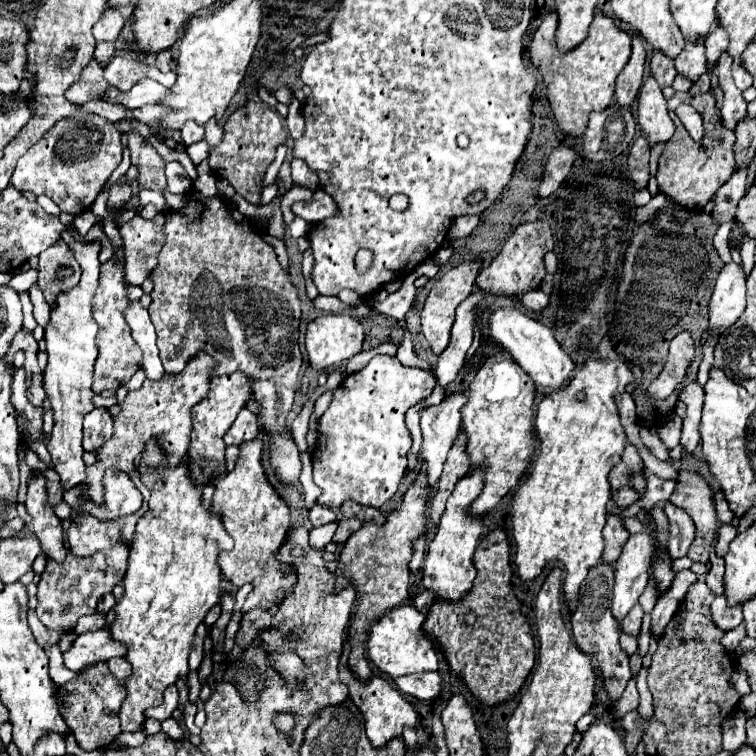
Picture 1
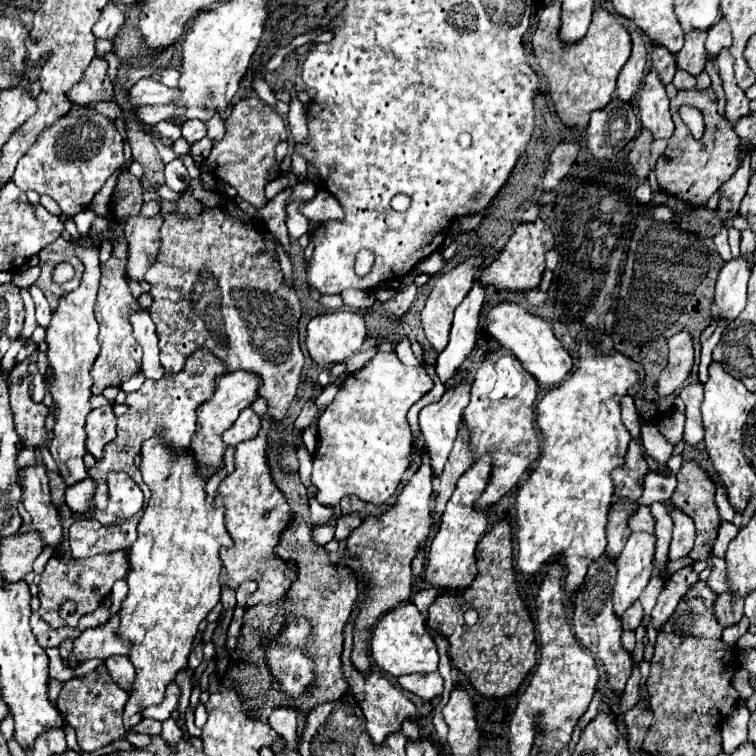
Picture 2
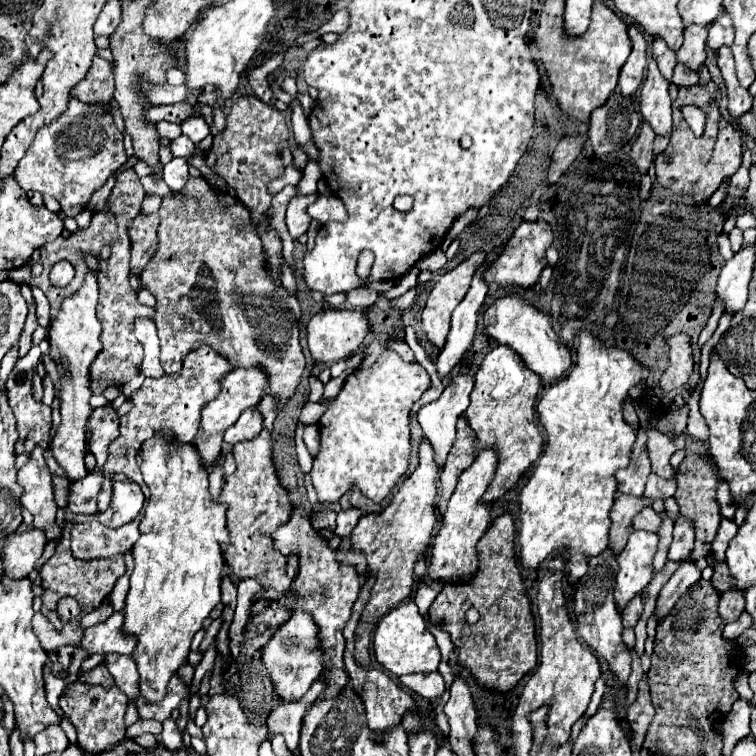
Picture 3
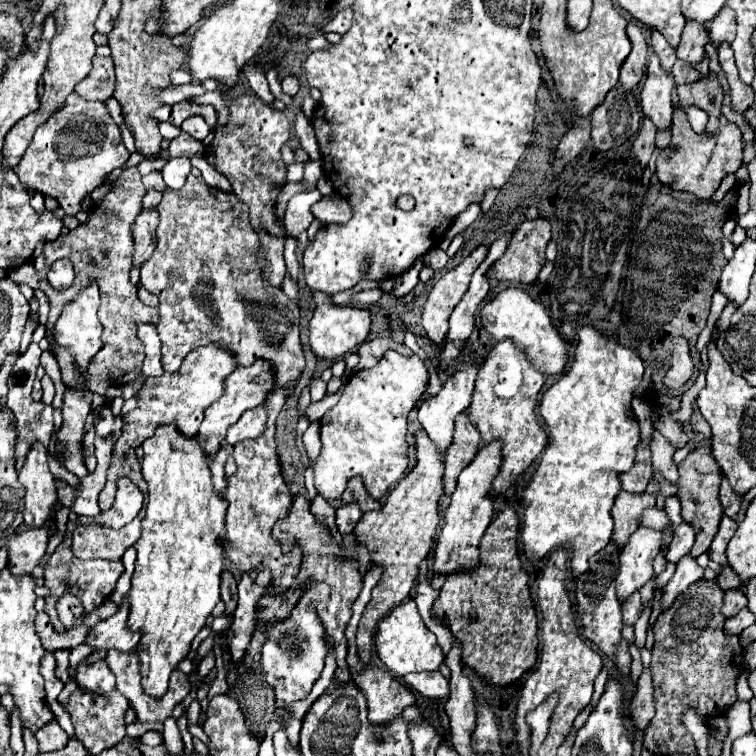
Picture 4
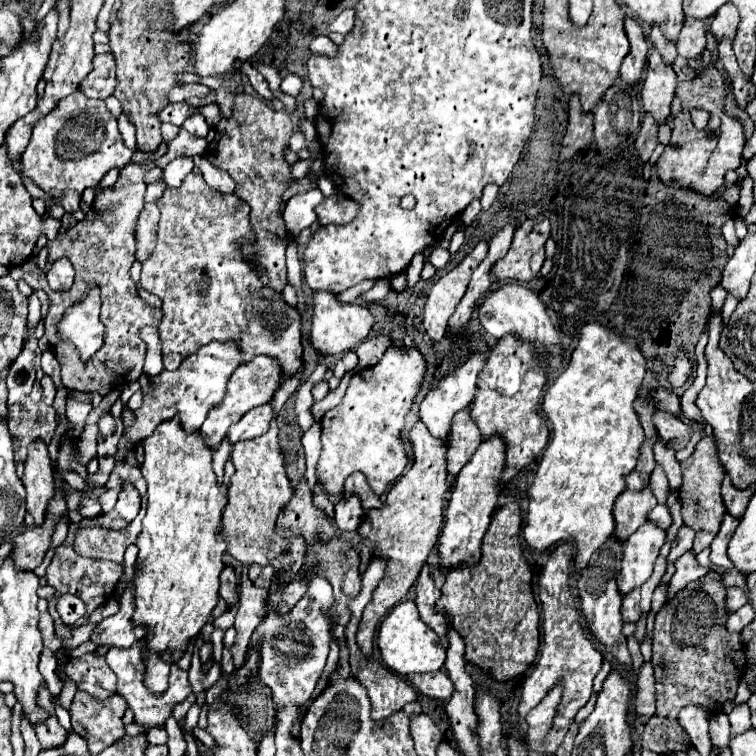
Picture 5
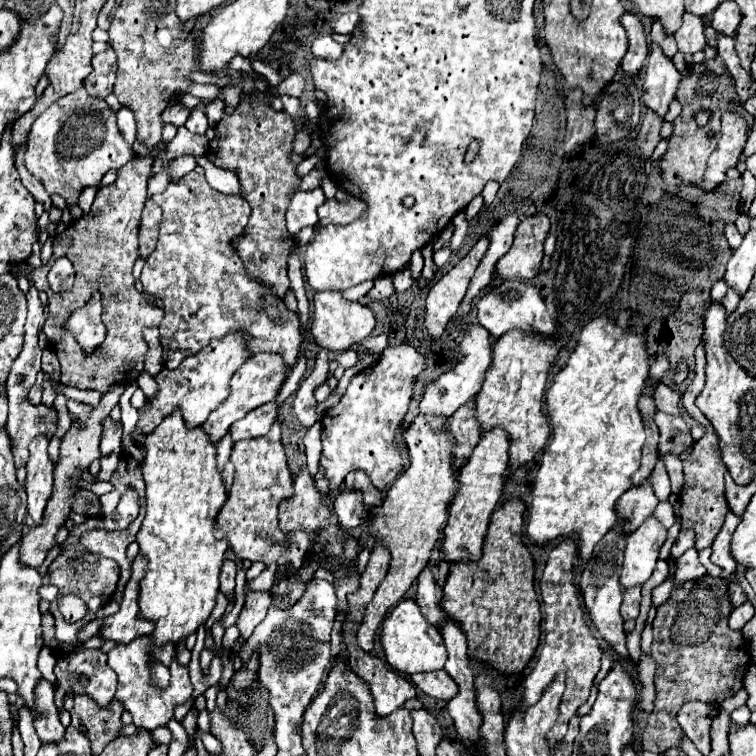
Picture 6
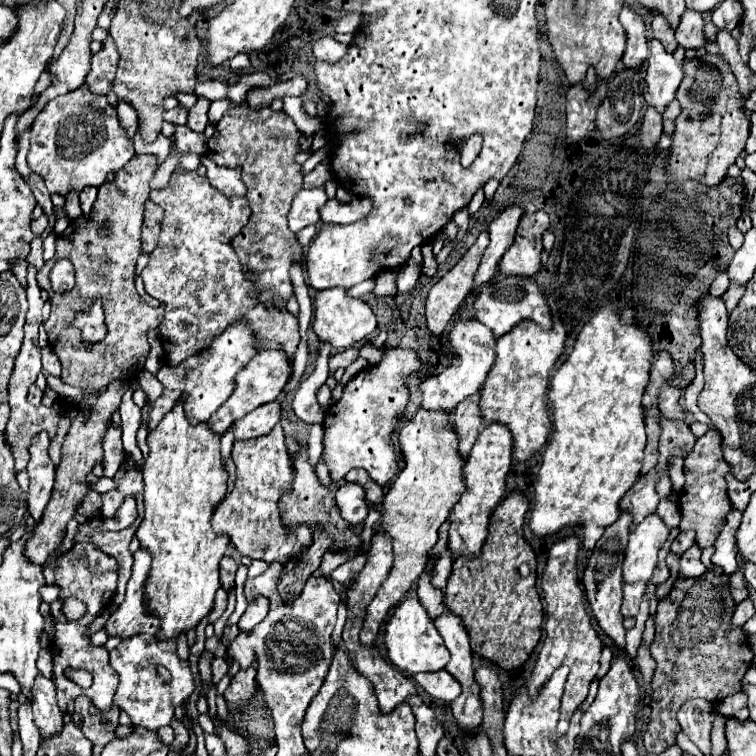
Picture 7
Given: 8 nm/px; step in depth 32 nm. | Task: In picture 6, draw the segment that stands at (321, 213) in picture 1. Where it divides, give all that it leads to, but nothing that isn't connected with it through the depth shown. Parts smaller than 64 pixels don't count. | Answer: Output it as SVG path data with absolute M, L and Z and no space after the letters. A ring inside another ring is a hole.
M336 198L326 200L318 208L320 224L322 226L324 224L350 224L356 218L360 218L366 208L368 208L368 204L364 204L364 200L356 200L356 198L348 198L346 202L340 202Z

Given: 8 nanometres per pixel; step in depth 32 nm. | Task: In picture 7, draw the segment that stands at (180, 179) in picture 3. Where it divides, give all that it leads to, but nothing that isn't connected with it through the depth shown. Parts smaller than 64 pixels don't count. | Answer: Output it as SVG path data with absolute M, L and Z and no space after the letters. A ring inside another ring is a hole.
M188 152L188 154L184 154L182 158L180 158L180 168L184 168L184 170L196 170L198 166L200 166L200 154L194 154L194 152Z

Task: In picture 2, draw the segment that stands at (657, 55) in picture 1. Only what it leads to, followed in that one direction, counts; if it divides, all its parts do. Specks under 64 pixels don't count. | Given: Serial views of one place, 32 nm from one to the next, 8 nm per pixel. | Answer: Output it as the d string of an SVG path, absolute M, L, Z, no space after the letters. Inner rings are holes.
M656 44L652 50L652 64L660 74L660 80L664 80L664 84L670 84L676 72L676 60L672 56L672 52L668 52L664 46Z

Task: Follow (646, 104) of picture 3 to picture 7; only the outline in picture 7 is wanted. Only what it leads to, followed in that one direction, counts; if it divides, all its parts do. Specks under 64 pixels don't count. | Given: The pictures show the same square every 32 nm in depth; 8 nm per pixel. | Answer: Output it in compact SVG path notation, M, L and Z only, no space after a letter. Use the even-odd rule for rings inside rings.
M652 38L648 42L650 56L648 56L648 68L646 68L646 92L644 100L654 106L658 112L664 112L664 108L676 98L676 90L684 78L682 66L676 62L674 54L668 52L660 40Z

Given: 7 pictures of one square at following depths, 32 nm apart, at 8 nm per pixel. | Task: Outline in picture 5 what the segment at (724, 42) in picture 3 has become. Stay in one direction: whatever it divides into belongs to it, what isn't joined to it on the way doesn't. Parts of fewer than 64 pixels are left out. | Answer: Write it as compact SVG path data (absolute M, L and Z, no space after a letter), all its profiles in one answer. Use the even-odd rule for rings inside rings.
M722 4L720 12L716 12L716 16L710 22L710 30L714 32L714 36L720 38L734 38L736 36L736 28L738 28L740 16L736 12L736 8L732 8L732 4Z

